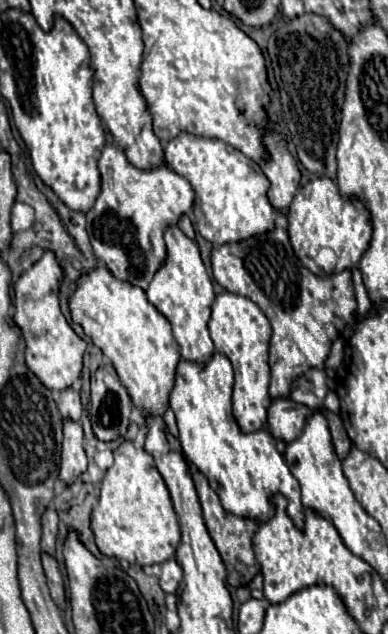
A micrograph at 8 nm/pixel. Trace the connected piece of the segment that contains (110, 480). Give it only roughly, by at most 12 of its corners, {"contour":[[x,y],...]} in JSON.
{"contour":[[114,450],[90,528],[98,550],[162,564],[178,518],[152,456]]}

